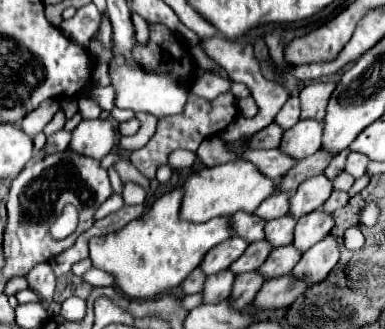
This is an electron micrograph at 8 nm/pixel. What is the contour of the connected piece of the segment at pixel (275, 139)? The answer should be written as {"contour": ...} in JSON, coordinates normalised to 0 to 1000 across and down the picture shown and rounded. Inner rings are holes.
{"contour":[[[704,374],[699,386],[688,386],[683,398],[662,404],[647,429],[647,447],[673,447],[673,453],[719,453],[730,441],[730,416],[735,416],[735,386],[719,374]]]}

